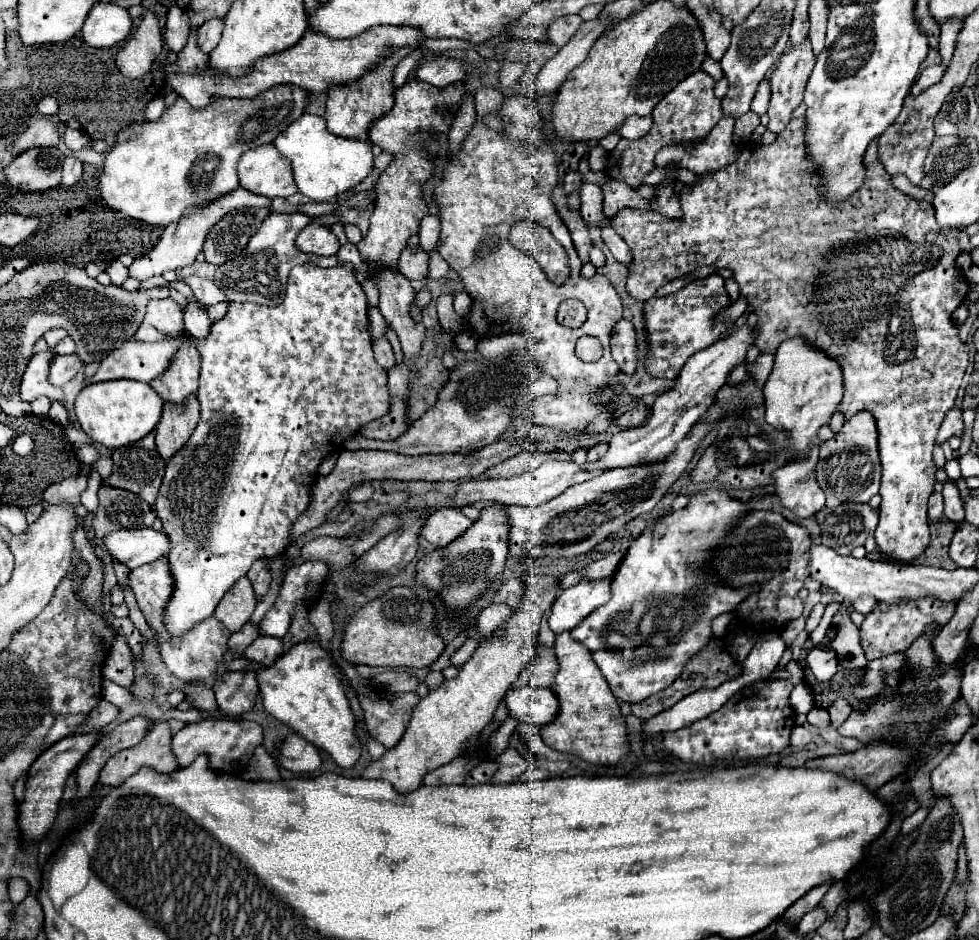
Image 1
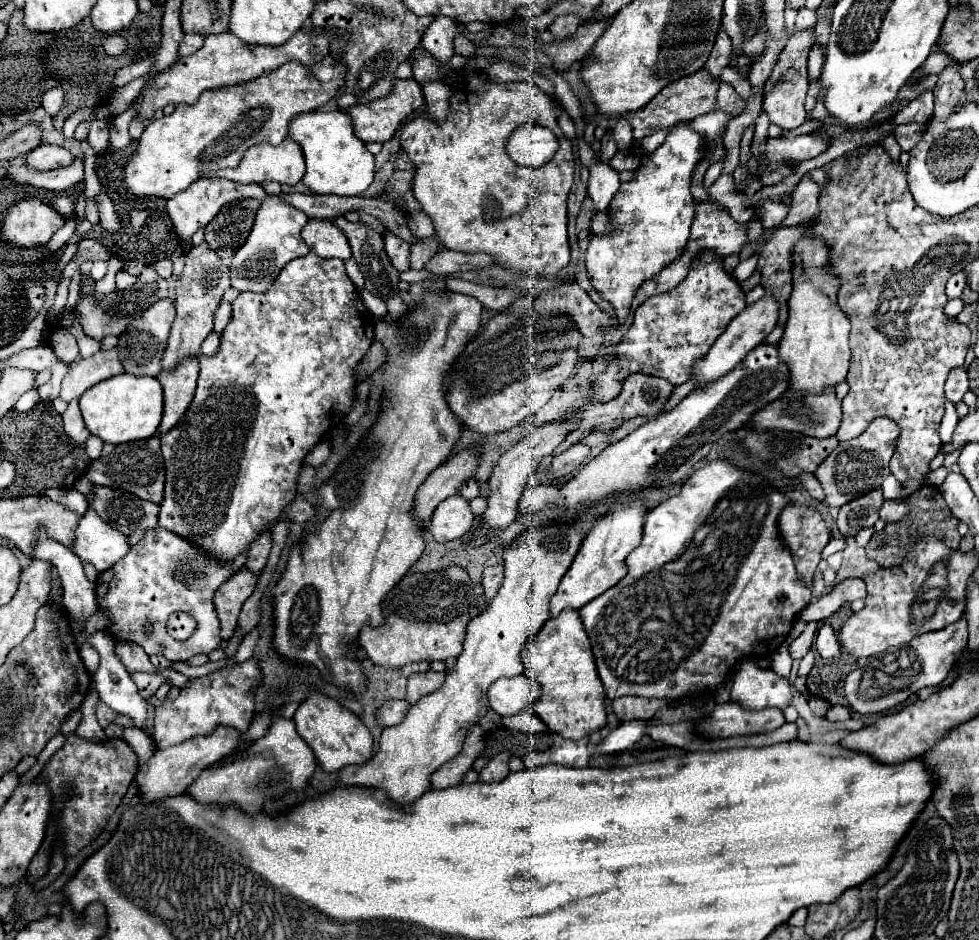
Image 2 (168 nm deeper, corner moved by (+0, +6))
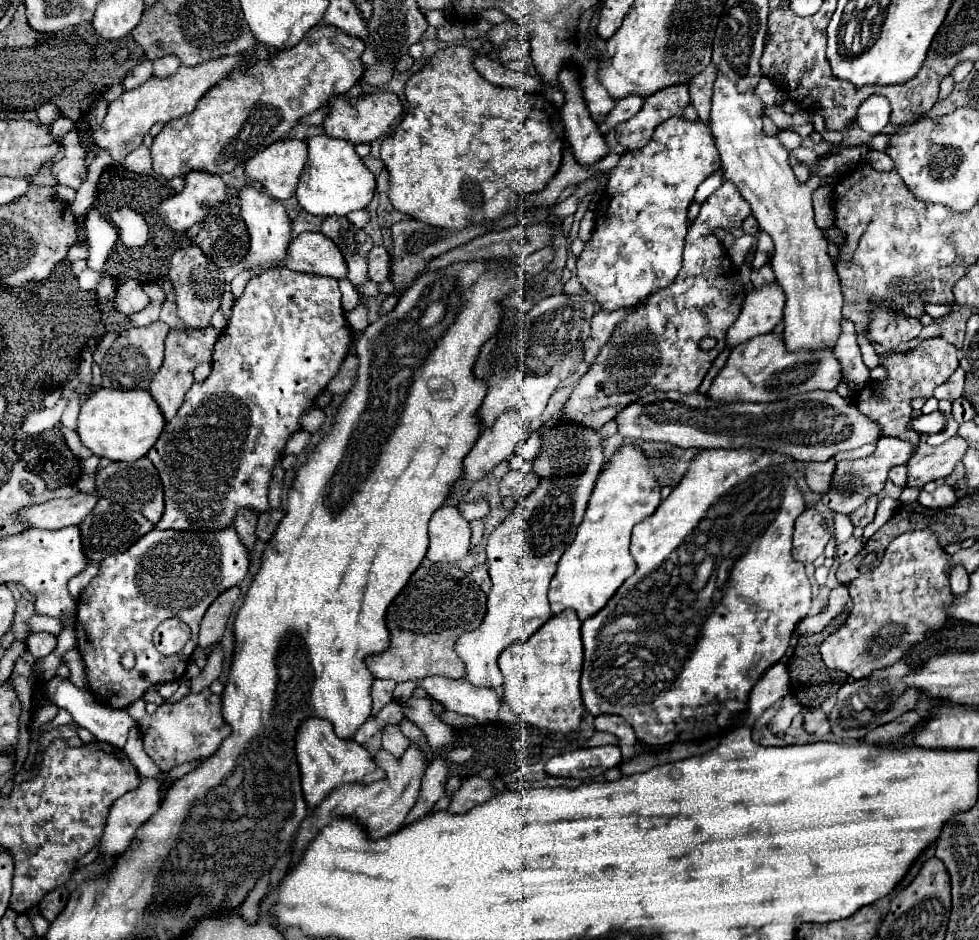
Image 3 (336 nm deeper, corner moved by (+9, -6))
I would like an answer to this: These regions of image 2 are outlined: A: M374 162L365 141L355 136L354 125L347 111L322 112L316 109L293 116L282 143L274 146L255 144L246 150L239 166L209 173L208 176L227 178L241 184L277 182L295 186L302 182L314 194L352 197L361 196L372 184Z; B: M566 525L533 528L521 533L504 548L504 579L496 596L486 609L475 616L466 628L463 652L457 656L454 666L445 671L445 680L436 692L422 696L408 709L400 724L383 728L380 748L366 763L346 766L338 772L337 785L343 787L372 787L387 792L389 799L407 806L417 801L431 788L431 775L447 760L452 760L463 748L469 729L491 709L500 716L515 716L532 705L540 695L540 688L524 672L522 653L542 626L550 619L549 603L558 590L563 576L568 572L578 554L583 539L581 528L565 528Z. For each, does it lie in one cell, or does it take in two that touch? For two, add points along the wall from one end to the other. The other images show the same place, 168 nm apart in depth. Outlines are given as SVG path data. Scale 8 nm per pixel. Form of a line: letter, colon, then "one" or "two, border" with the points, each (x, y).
A: two, border (286, 137), (293, 140), (301, 150), (304, 160), (304, 171), (301, 181)
B: two, border (522, 673), (512, 677), (500, 677), (486, 689), (490, 708)

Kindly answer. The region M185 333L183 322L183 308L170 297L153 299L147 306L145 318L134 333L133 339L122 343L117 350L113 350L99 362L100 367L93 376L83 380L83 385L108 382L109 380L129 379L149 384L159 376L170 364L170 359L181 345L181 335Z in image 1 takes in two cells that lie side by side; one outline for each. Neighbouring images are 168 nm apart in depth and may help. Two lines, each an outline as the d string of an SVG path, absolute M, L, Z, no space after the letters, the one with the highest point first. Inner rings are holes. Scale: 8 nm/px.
M168 297L149 302L145 318L133 339L145 343L173 341L182 333L185 333L183 308Z
M181 337L173 341L162 341L155 343L137 342L134 339L122 343L117 350L113 350L99 362L100 367L93 376L83 380L83 385L96 384L97 382L108 382L109 380L129 379L149 384L156 376L159 376L170 364L170 359L181 345Z

